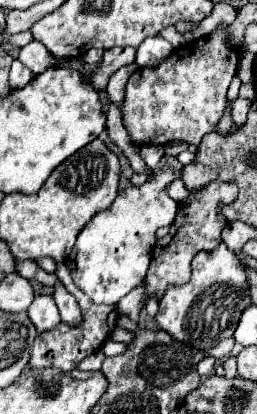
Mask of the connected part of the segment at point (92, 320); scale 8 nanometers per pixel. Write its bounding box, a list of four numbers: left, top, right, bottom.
[28,263,118,371]

